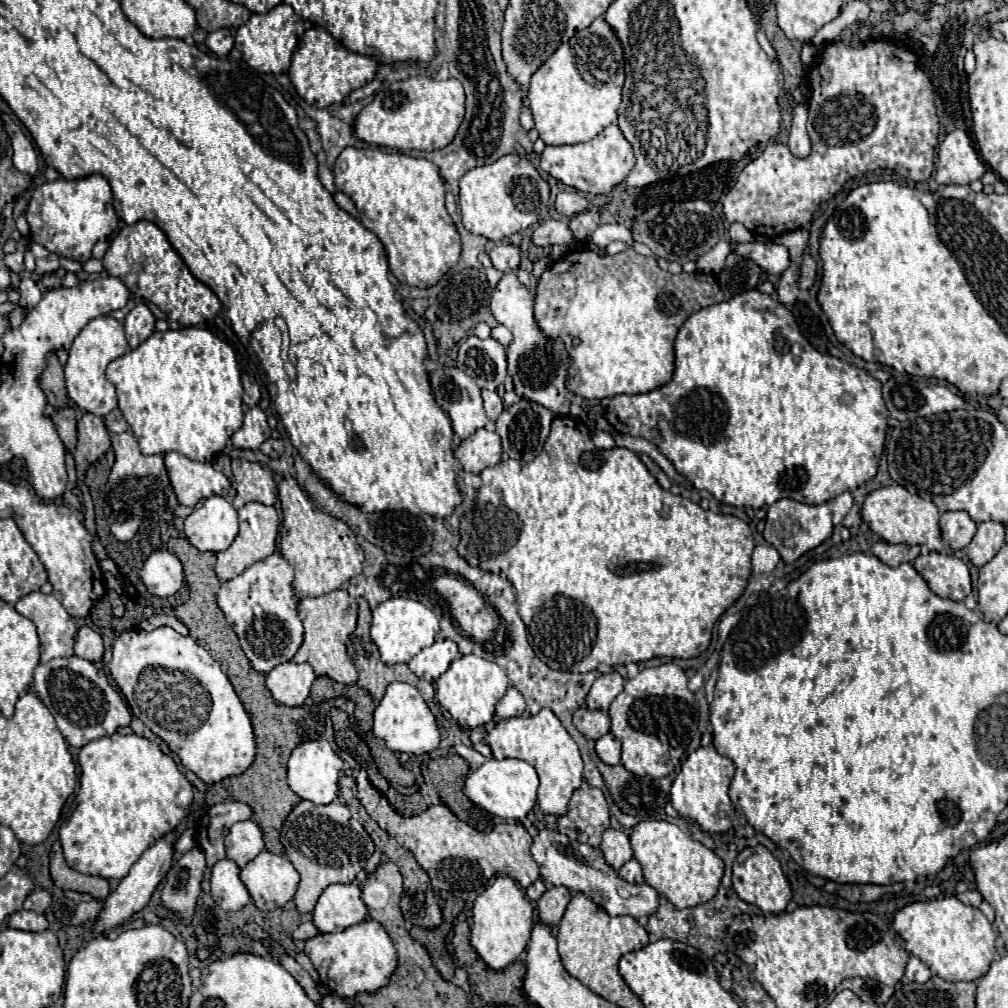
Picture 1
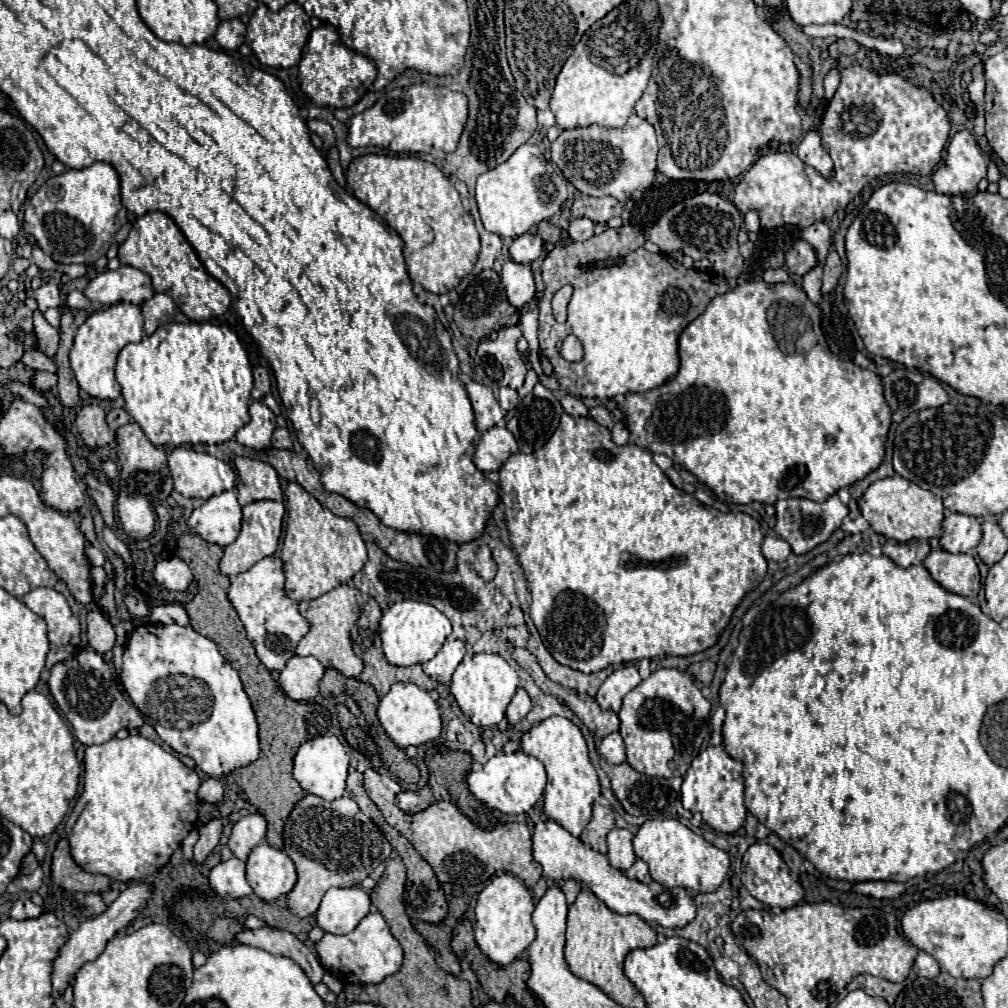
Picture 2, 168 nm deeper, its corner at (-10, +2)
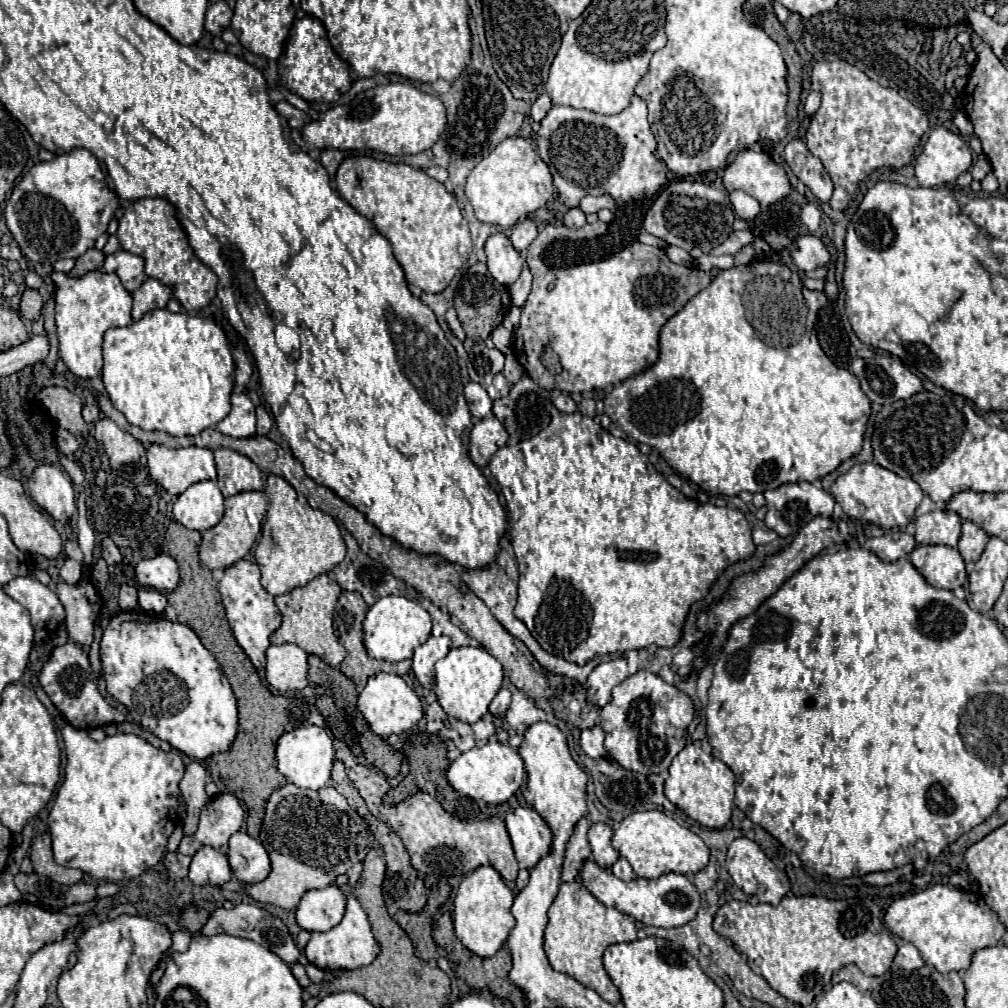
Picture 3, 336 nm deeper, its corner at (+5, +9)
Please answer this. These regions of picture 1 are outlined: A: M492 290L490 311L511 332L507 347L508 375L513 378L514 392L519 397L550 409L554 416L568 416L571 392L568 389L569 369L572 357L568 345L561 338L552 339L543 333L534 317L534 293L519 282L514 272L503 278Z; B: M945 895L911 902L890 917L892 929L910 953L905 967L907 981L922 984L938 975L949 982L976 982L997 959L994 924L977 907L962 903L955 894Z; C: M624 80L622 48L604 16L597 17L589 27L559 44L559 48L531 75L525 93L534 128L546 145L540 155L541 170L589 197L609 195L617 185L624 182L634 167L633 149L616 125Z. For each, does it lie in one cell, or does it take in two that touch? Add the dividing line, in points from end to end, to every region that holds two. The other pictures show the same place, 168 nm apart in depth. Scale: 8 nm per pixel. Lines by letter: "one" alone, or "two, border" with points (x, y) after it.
A: one
B: two, border (910, 956), (913, 955), (920, 959), (928, 967), (932, 975)
C: two, border (615, 123), (607, 125), (589, 140), (574, 144), (546, 146)

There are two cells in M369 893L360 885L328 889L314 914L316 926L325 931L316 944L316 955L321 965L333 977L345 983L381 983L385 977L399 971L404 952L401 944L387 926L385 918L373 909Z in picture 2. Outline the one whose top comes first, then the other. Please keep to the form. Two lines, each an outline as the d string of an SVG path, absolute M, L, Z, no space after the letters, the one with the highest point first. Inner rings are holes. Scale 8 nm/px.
M360 885L328 889L314 914L316 926L325 933L351 933L373 909L369 896Z
M371 909L351 933L344 935L325 933L325 936L317 942L316 951L321 965L343 984L381 983L385 977L399 971L404 958L401 944L393 937L385 918L376 909Z

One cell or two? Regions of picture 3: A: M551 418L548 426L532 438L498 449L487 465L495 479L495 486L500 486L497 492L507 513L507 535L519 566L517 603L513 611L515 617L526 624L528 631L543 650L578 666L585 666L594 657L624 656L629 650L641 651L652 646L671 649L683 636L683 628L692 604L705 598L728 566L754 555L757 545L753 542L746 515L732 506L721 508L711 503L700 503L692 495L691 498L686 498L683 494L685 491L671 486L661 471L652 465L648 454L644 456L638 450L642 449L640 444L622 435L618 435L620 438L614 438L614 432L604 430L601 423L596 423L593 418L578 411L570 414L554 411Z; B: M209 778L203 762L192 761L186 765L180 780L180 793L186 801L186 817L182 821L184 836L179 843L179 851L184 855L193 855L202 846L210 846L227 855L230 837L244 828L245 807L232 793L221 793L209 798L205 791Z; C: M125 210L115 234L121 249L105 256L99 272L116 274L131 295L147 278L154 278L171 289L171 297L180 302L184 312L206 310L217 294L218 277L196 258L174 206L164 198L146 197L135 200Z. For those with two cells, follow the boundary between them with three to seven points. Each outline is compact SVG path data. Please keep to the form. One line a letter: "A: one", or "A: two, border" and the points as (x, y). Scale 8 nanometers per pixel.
A: one
B: two, border (211, 798), (200, 813), (195, 831), (190, 835), (184, 835)
C: two, border (121, 249), (136, 253), (143, 259), (144, 273), (147, 277)

